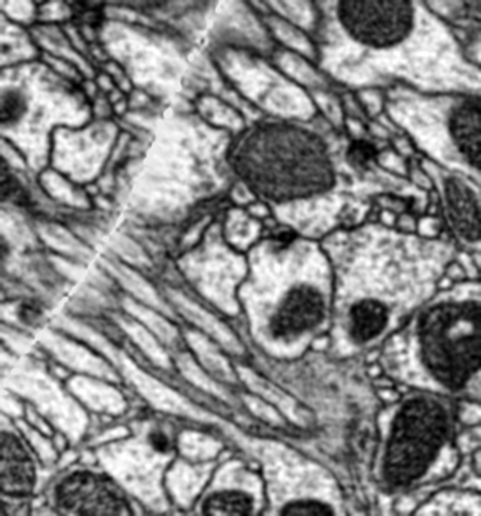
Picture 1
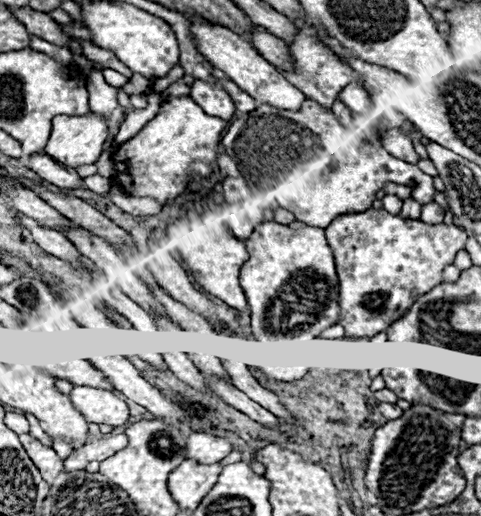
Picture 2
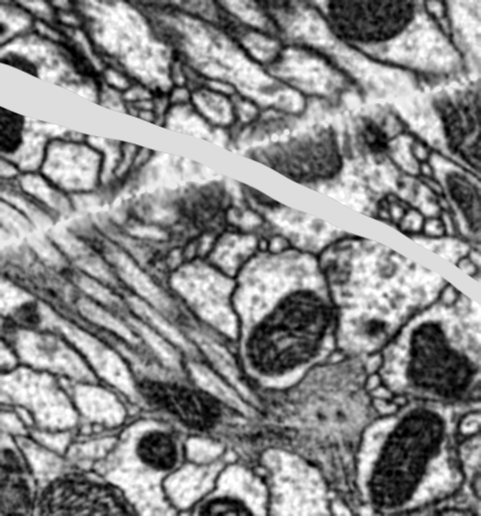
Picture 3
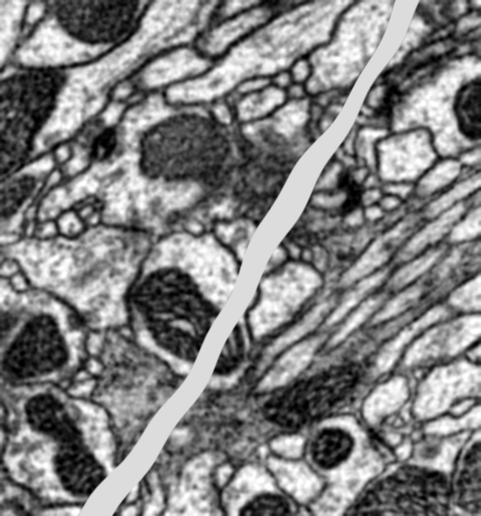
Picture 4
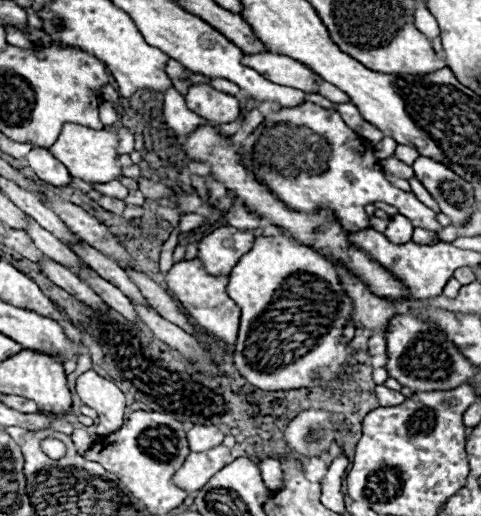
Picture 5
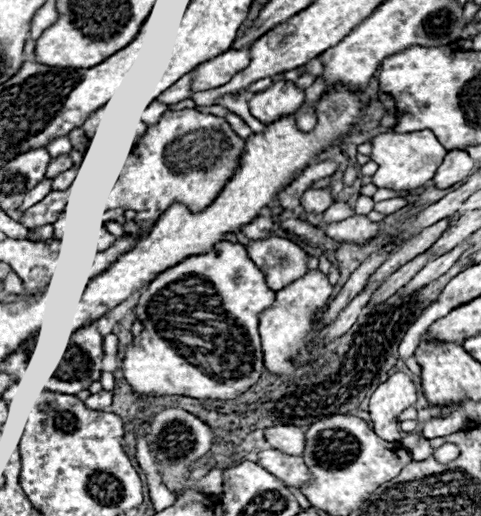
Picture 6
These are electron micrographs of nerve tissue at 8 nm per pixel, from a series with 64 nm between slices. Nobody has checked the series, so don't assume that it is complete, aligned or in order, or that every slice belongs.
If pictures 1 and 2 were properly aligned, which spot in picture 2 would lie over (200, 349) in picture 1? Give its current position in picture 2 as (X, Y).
(202, 359)

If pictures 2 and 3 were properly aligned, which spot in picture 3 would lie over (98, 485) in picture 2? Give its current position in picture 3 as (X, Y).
(93, 488)

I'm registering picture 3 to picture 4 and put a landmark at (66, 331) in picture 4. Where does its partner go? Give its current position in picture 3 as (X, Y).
(403, 347)

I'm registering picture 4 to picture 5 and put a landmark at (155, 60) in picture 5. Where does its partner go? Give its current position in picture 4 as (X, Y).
(323, 59)

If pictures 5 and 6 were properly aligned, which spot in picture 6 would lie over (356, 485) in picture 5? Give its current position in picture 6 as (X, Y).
(132, 487)

